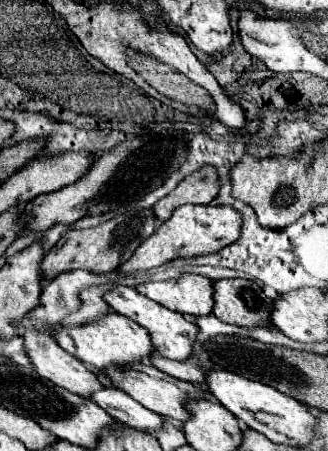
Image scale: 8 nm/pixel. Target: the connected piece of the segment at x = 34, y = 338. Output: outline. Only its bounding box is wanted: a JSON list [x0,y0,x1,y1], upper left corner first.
[24,330,104,398]

